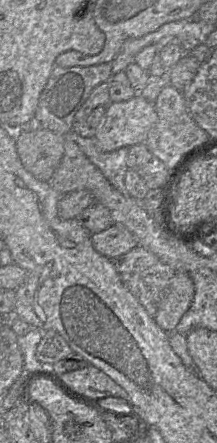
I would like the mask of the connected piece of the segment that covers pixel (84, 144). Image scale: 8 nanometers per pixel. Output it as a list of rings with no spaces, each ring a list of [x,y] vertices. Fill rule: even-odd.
[[[75,131],[63,134],[66,140],[78,144],[88,159],[103,173],[110,184],[124,197],[131,198],[125,186],[125,174],[128,171],[127,156],[130,147],[121,147],[115,151],[100,151],[93,138],[78,135]]]

